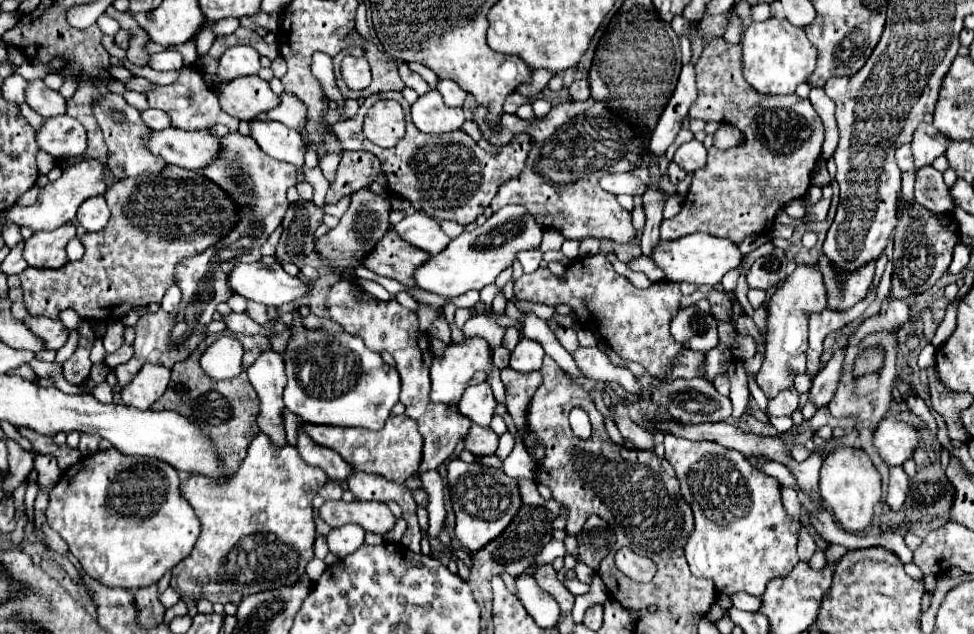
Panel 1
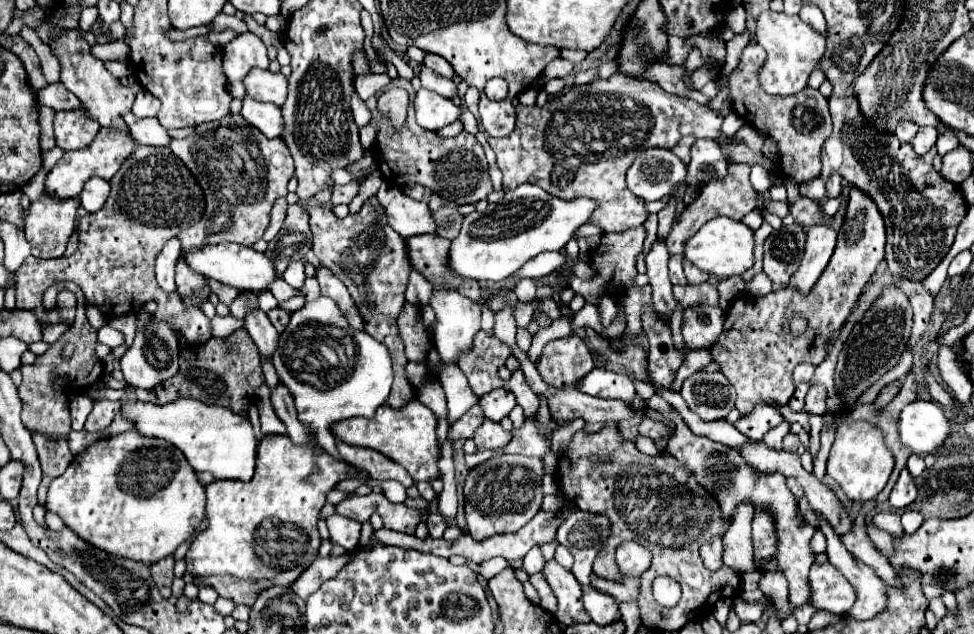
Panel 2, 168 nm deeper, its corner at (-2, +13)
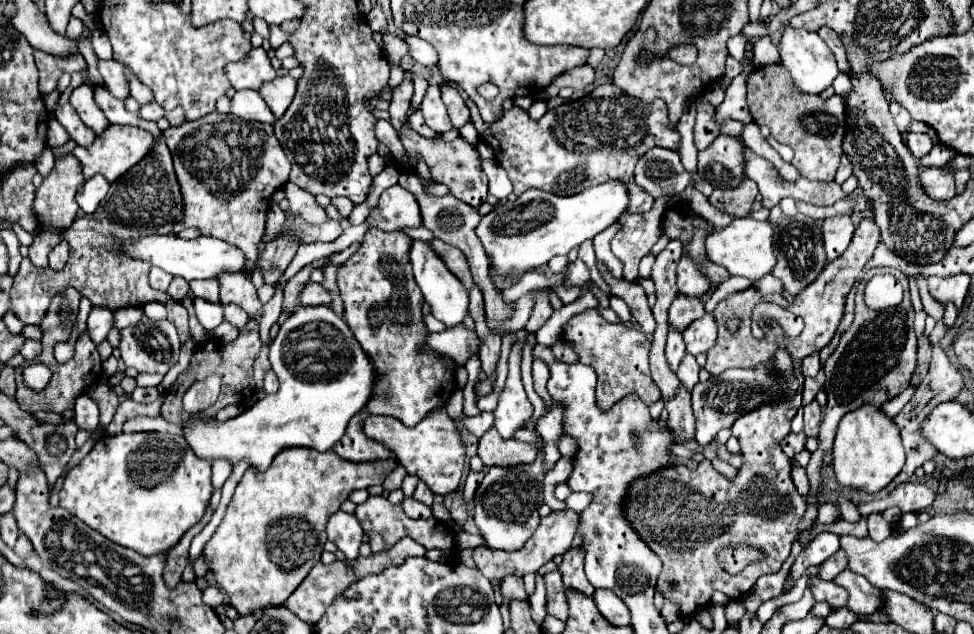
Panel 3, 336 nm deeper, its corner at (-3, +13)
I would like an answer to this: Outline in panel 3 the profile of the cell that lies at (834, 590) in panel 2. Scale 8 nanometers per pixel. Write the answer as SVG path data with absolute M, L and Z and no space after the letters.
M845 569L841 571L833 583L841 585L847 593L849 593L849 601L847 601L847 607L853 611L853 613L865 613L865 615L871 615L879 609L881 601L879 601L879 589L873 587L865 577Z

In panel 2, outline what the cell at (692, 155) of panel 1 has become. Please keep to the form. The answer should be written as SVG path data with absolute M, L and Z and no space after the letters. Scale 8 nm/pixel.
M698 139L692 145L692 161L688 165L688 185L706 185L716 179L724 179L728 169L728 159L724 157L720 145L712 139Z

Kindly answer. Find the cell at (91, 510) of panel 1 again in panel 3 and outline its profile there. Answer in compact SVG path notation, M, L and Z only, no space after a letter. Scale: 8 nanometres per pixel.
M121 433L115 437L99 437L85 459L67 473L59 491L59 505L113 543L129 547L141 555L155 555L167 553L179 543L183 533L201 521L211 491L211 461L195 457L181 435Z

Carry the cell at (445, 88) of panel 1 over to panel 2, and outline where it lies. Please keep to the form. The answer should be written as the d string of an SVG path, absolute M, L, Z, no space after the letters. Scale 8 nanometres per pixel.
M426 53L426 57L424 57L424 65L430 67L432 71L440 73L442 77L448 77L448 79L456 81L456 73L454 73L454 69L450 67L450 63L448 63L444 57L434 55L434 53Z

